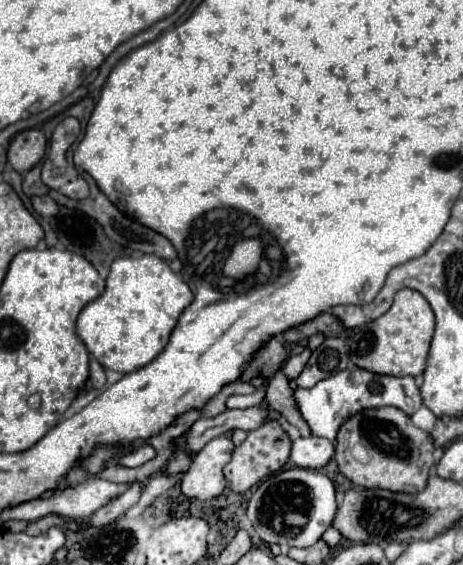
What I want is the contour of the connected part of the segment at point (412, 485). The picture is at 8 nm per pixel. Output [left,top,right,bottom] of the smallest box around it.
[335,407,435,493]

